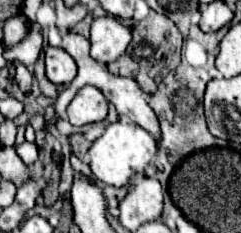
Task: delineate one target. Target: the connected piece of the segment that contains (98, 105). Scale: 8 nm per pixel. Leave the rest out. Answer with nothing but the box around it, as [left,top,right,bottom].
[67,85,107,127]

